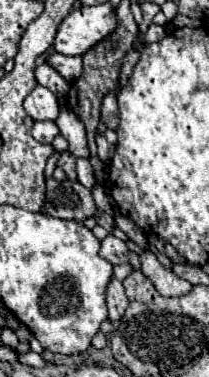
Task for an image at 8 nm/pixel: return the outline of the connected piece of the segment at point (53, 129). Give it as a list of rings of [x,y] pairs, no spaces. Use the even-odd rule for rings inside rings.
[[[37,120],[37,122],[33,122],[31,134],[35,140],[39,140],[43,144],[51,144],[53,138],[59,134],[59,128],[51,120]]]

